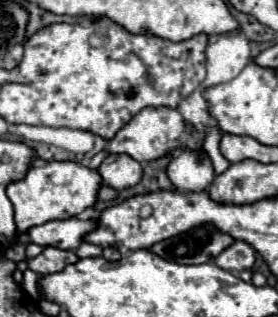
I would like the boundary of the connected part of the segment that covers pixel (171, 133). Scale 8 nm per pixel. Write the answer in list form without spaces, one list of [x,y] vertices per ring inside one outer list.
[[[159,107],[159,109],[145,109],[141,113],[137,113],[121,131],[115,133],[115,137],[111,141],[107,141],[105,151],[109,155],[115,153],[125,153],[129,157],[133,157],[135,161],[153,161],[159,159],[161,155],[177,149],[177,147],[189,147],[189,149],[197,149],[201,147],[199,143],[195,143],[195,139],[189,139],[189,135],[185,135],[185,123],[181,119],[181,115],[175,109],[167,109],[167,107]]]

